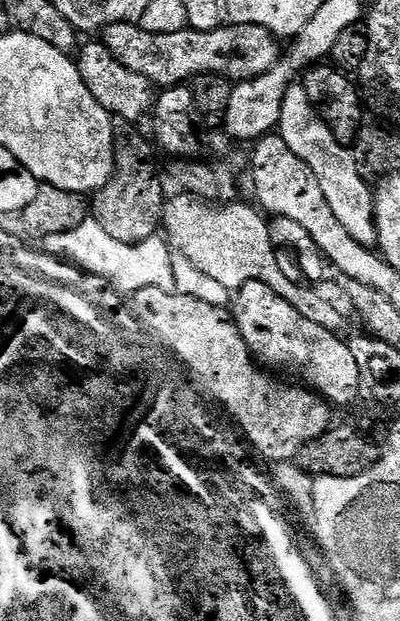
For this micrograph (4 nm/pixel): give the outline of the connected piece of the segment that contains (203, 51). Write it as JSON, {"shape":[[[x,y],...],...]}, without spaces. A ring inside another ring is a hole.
{"shape":[[[232,22],[206,32],[188,27],[179,30],[179,34],[151,34],[143,30],[140,23],[112,24],[104,29],[103,42],[115,59],[123,62],[123,66],[127,66],[127,70],[135,70],[135,74],[143,74],[143,78],[147,78],[150,84],[161,90],[184,85],[192,81],[195,76],[224,77],[230,82],[253,80],[256,76],[262,76],[264,72],[274,68],[283,55],[283,48],[277,45],[280,44],[278,37],[268,32],[266,28]]]}

